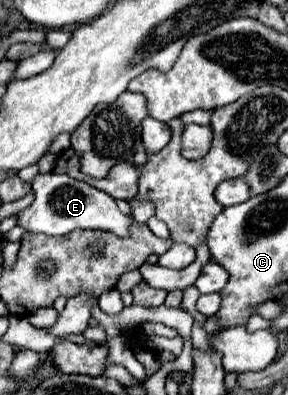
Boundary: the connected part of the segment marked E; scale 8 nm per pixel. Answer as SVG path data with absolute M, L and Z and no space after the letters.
M37 173L33 177L33 195L35 201L17 213L17 225L27 229L29 233L43 233L43 235L67 235L73 229L91 229L91 231L109 231L117 237L129 237L131 217L121 213L115 199L83 181L77 181L69 175L57 173Z

